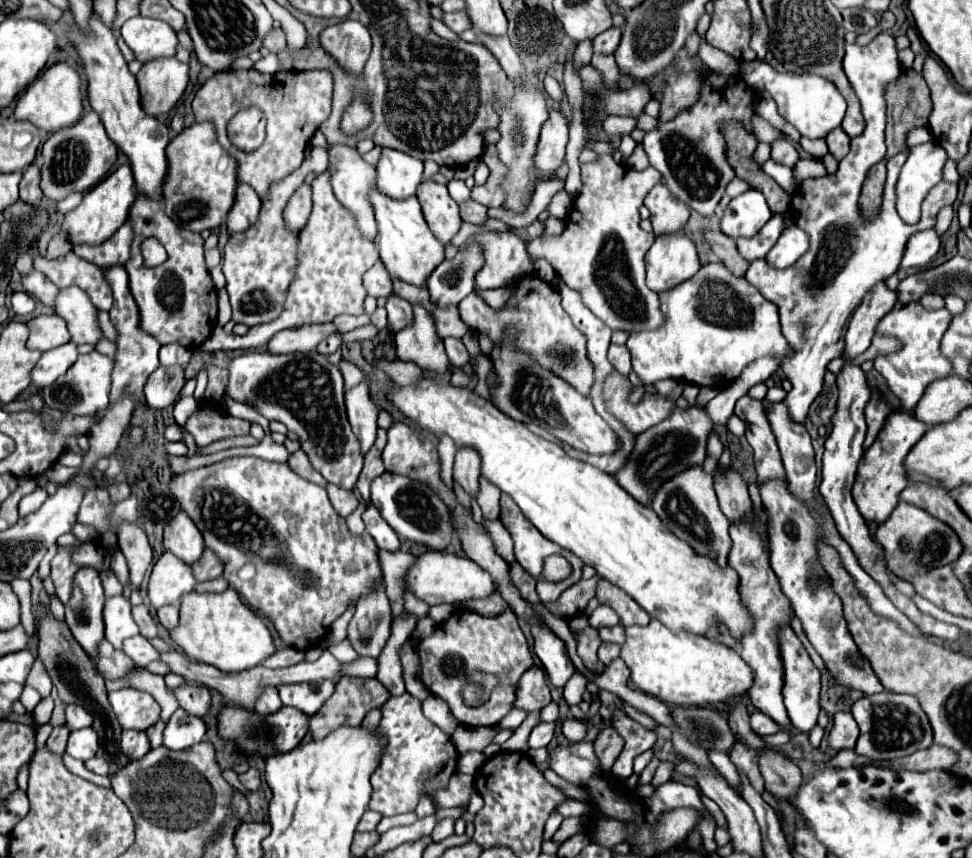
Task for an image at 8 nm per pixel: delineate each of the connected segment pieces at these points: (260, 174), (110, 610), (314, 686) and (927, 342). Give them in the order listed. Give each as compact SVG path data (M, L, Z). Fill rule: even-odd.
M230 69L216 73L196 91L192 109L196 123L208 121L214 125L218 143L228 151L230 157L236 159L238 179L248 183L258 195L264 195L270 183L286 177L286 173L292 173L304 161L304 149L308 147L320 123L326 121L330 115L330 101L332 101L332 73L328 69L280 71L276 75L260 73L256 69L248 71ZM252 105L260 107L266 113L268 133L266 133L266 147L246 153L232 147L232 143L226 137L226 123L240 109Z
M124 595L106 597L104 605L104 633L106 639L116 647L122 649L122 641L126 637L138 635L138 625L130 613L130 601Z
M324 679L318 683L280 685L278 691L280 691L280 699L284 705L296 707L312 717L322 707L322 703L334 693L334 681Z
M910 303L900 311L888 313L878 323L875 334L896 337L902 343L902 347L894 353L878 355L874 359L874 367L884 375L888 387L902 401L902 405L906 409L912 409L918 403L918 399L924 395L926 387L932 381L942 379L942 377L952 373L950 361L946 361L940 355L940 339L942 339L944 331L948 329L950 321L952 321L952 315L945 307L939 310L926 311L920 303Z

